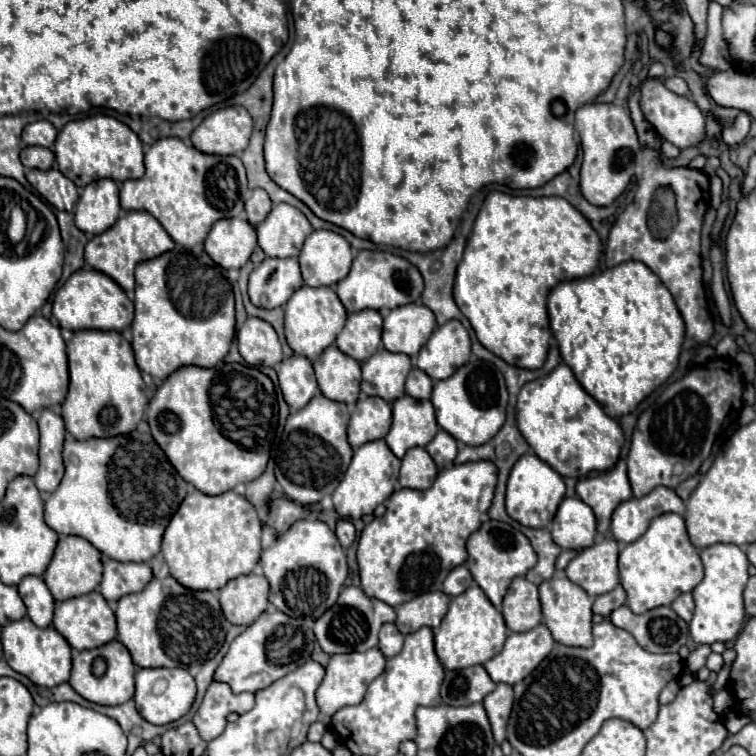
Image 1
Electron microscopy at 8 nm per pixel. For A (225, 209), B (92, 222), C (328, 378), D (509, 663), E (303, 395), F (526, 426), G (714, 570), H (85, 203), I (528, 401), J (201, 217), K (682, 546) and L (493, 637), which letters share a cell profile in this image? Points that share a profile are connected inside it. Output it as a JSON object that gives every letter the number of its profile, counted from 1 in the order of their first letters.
{"A":1,"B":2,"C":3,"D":4,"E":5,"F":6,"G":7,"H":2,"I":6,"J":1,"K":8,"L":9}

